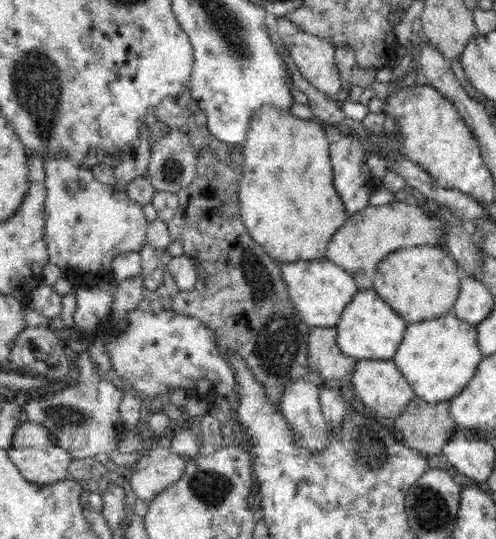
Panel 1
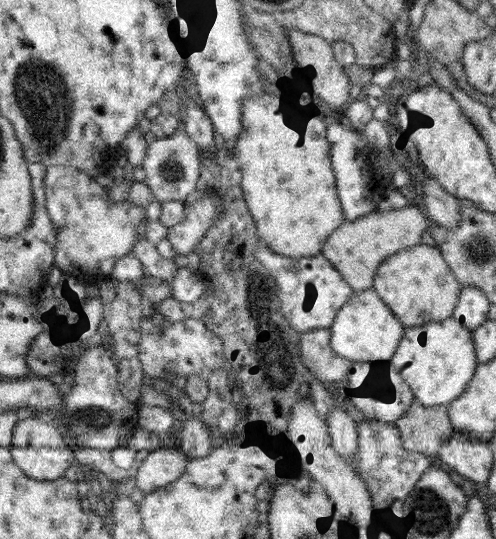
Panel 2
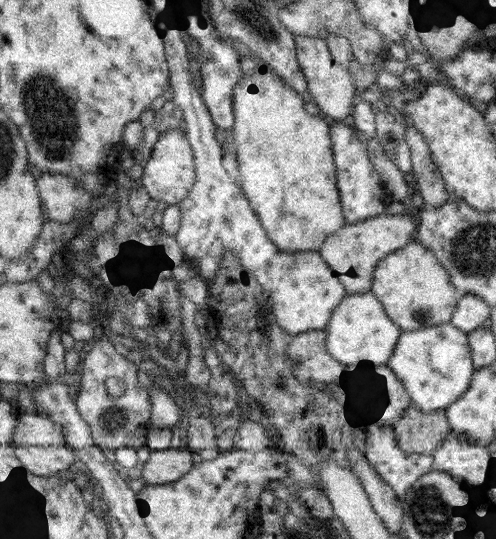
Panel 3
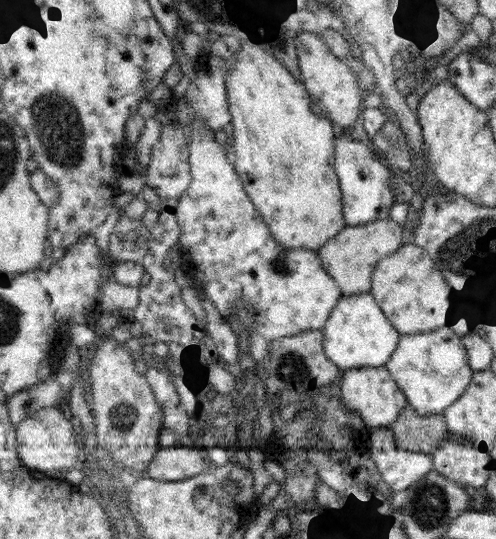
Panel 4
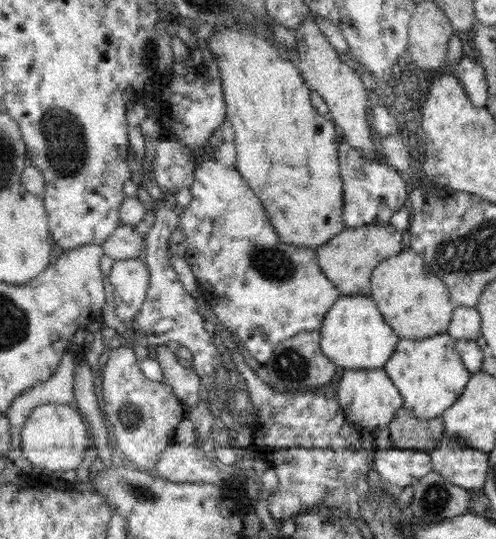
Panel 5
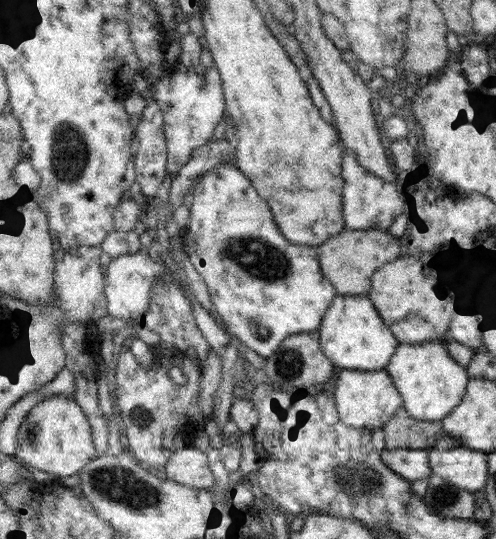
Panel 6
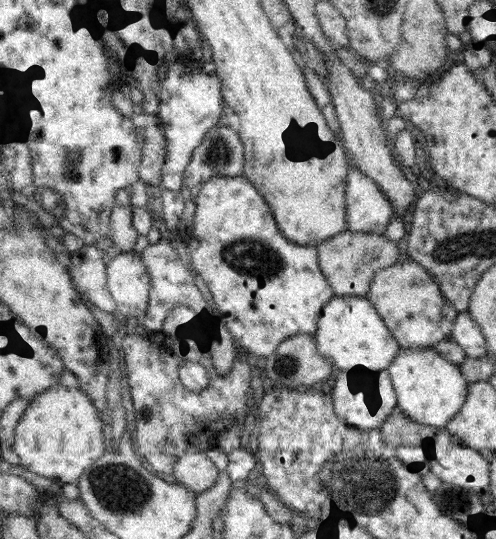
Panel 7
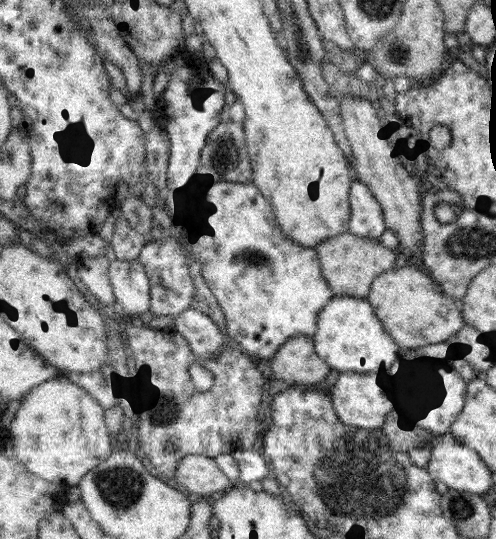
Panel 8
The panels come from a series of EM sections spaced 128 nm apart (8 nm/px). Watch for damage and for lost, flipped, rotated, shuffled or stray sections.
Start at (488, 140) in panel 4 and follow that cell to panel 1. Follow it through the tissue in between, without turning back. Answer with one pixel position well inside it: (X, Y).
(435, 134)

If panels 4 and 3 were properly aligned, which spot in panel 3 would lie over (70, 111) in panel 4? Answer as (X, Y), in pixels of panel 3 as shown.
(70, 111)

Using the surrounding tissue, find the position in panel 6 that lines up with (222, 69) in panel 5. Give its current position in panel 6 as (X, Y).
(222, 69)

